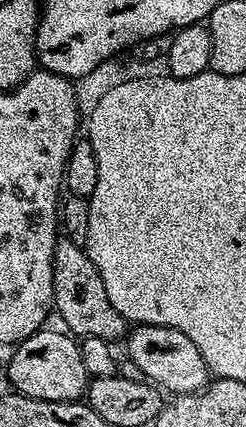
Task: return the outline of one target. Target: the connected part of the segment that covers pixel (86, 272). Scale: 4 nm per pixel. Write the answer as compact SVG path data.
M59 238L54 254L54 311L66 324L65 330L75 337L87 339L100 337L113 344L125 340L128 334L128 320L116 313L116 305L108 301L108 289L104 289L104 281L92 265L85 247L76 245L71 239Z

